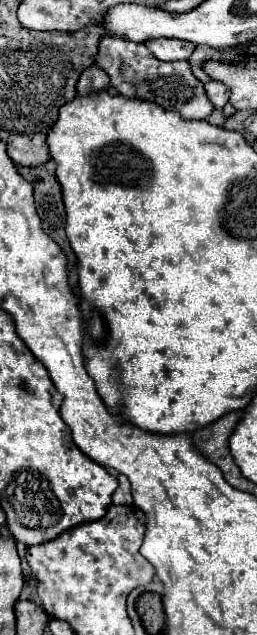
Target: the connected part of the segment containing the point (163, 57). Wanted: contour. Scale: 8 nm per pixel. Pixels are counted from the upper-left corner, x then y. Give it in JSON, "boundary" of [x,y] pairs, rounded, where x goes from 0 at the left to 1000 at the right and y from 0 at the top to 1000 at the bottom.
{"boundary":[[[576,61],[568,74],[623,96],[700,96],[732,93],[755,80],[755,71],[700,61]]]}

